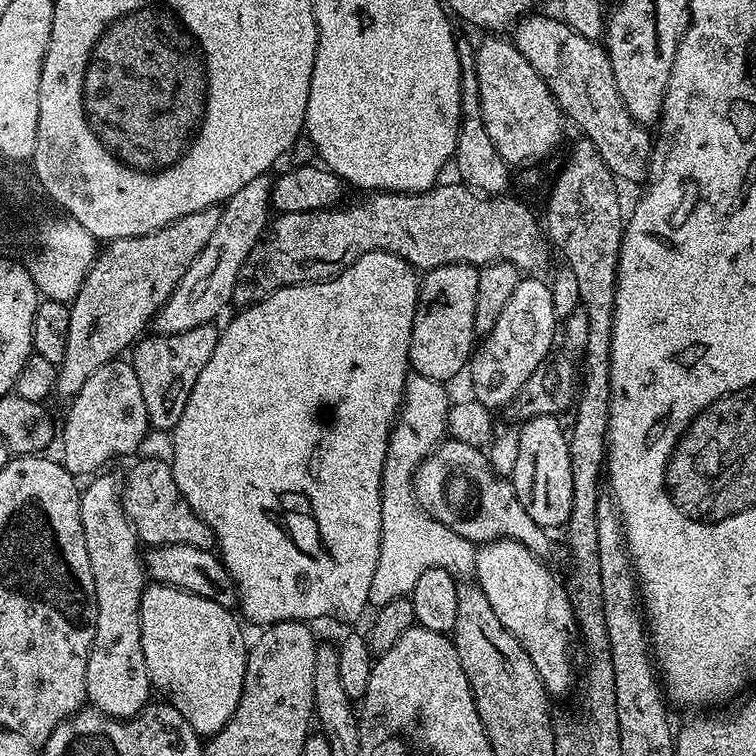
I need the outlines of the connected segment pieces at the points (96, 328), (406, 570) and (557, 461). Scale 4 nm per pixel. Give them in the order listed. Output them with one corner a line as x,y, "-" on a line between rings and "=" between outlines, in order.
220,208
194,210
165,228
150,234
118,238
99,249
78,294
70,302
70,330
66,334
66,354
58,365
55,395
71,398
82,390
86,378
106,362
127,353
141,339
144,327
156,319
156,311
178,286
182,274
202,254
210,234
218,230
=
410,374
404,383
404,399
388,436
388,449
382,466
380,553
368,594
368,603
373,609
381,608
396,596
408,596
414,582
425,570
444,568
456,578
471,577
476,571
473,542
430,518
430,514
422,511
412,497
412,473
446,436
450,399
444,388
447,387
441,381
415,374
=
530,416
518,428
518,454
514,461
514,468
510,483
518,502
522,502
522,510
534,518
539,528
545,530
563,529
570,518
572,505
572,475
570,474
570,450
566,428
559,424
556,416

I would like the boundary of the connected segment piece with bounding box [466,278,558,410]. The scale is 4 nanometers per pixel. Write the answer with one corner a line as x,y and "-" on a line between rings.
522,278
514,286
514,294
510,294
510,302
502,306
498,322
494,322
490,331
483,333
466,365
466,376
472,379
471,395
489,410
511,403
530,374
538,370
542,361
549,359
552,339
555,336
557,339
558,321
554,314
551,287
536,279
540,278

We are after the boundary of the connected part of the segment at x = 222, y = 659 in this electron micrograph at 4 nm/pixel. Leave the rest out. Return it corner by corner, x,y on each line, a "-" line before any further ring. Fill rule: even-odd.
149,583
140,603
140,629
142,630
142,658
146,658
146,674
157,693
164,692
163,699
194,726
202,738
210,738
226,724
234,714
238,698
242,696
249,645
244,644
241,621
229,609
210,598
190,594
169,584

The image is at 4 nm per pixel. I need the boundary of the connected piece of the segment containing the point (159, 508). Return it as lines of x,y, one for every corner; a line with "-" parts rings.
152,456
149,460
140,460
122,476
120,505
124,507
126,518
132,523
141,545
185,544
212,548
216,543
210,526
206,526
206,522
190,510
186,498
182,498
182,490
178,490
178,482
174,482
172,465
167,459

